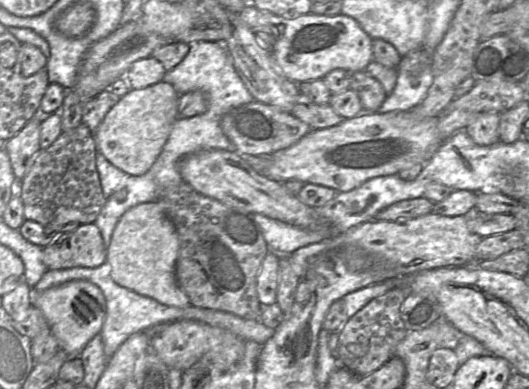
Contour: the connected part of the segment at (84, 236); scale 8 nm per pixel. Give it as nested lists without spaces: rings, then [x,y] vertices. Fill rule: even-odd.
[[[94,223],[80,225],[43,248],[43,263],[47,270],[96,268],[104,264],[106,258],[107,248]]]

